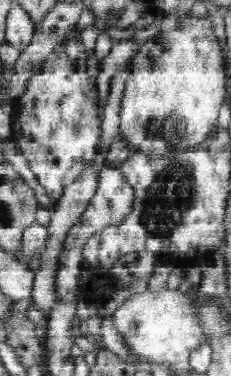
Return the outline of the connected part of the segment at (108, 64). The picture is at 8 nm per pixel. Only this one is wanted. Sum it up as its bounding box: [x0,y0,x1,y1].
[99,36,140,120]

